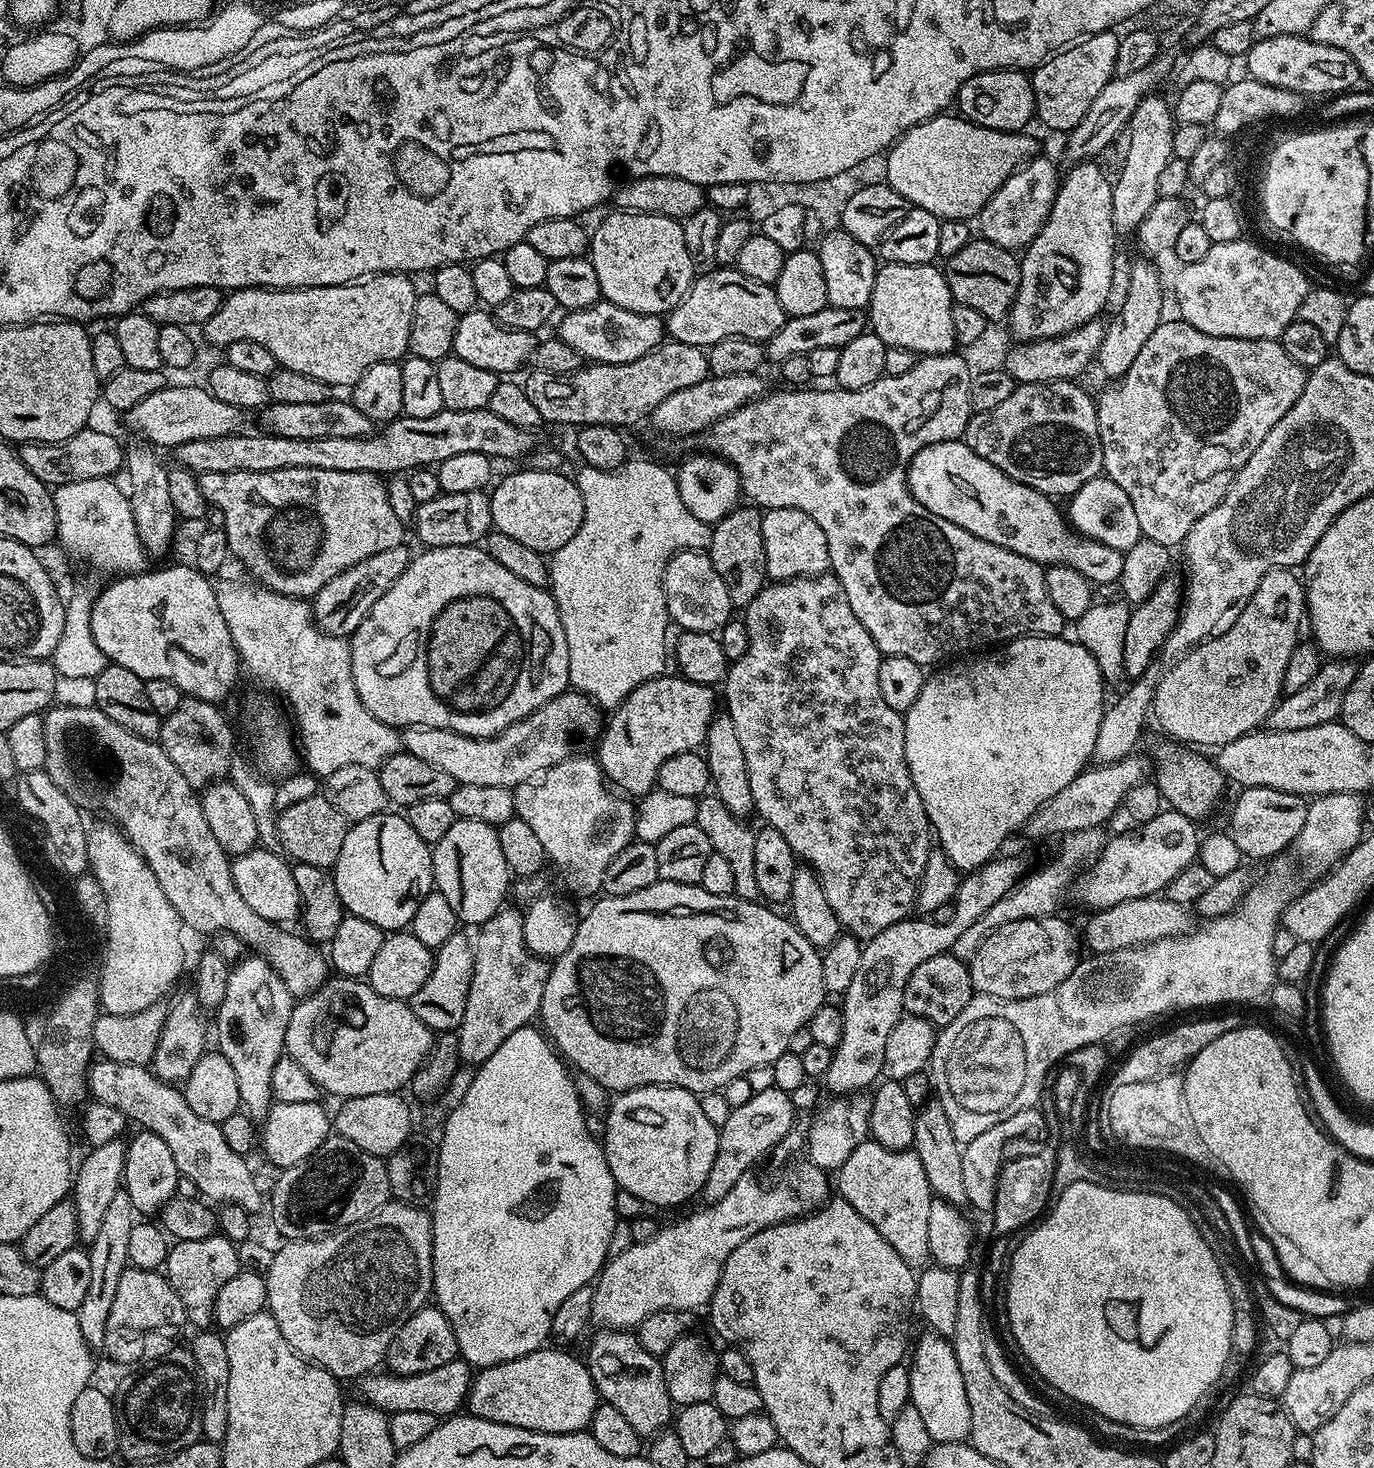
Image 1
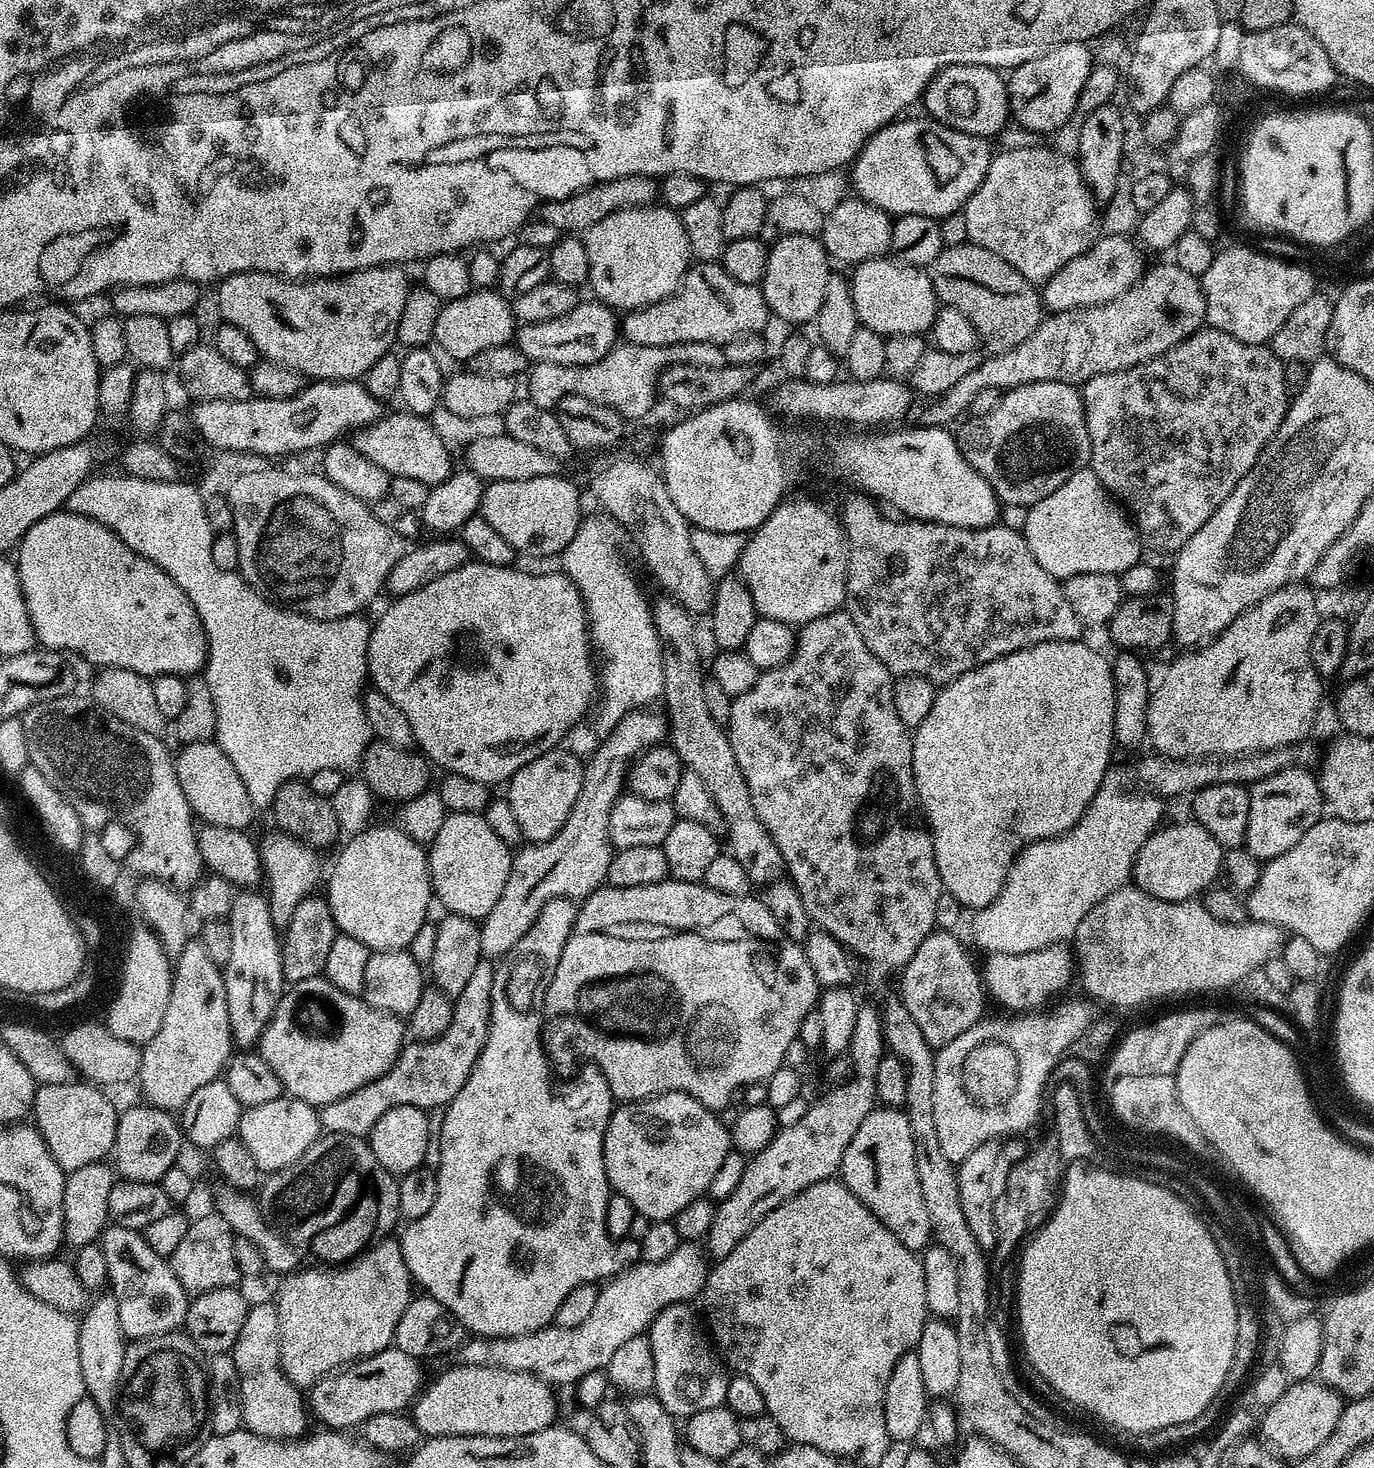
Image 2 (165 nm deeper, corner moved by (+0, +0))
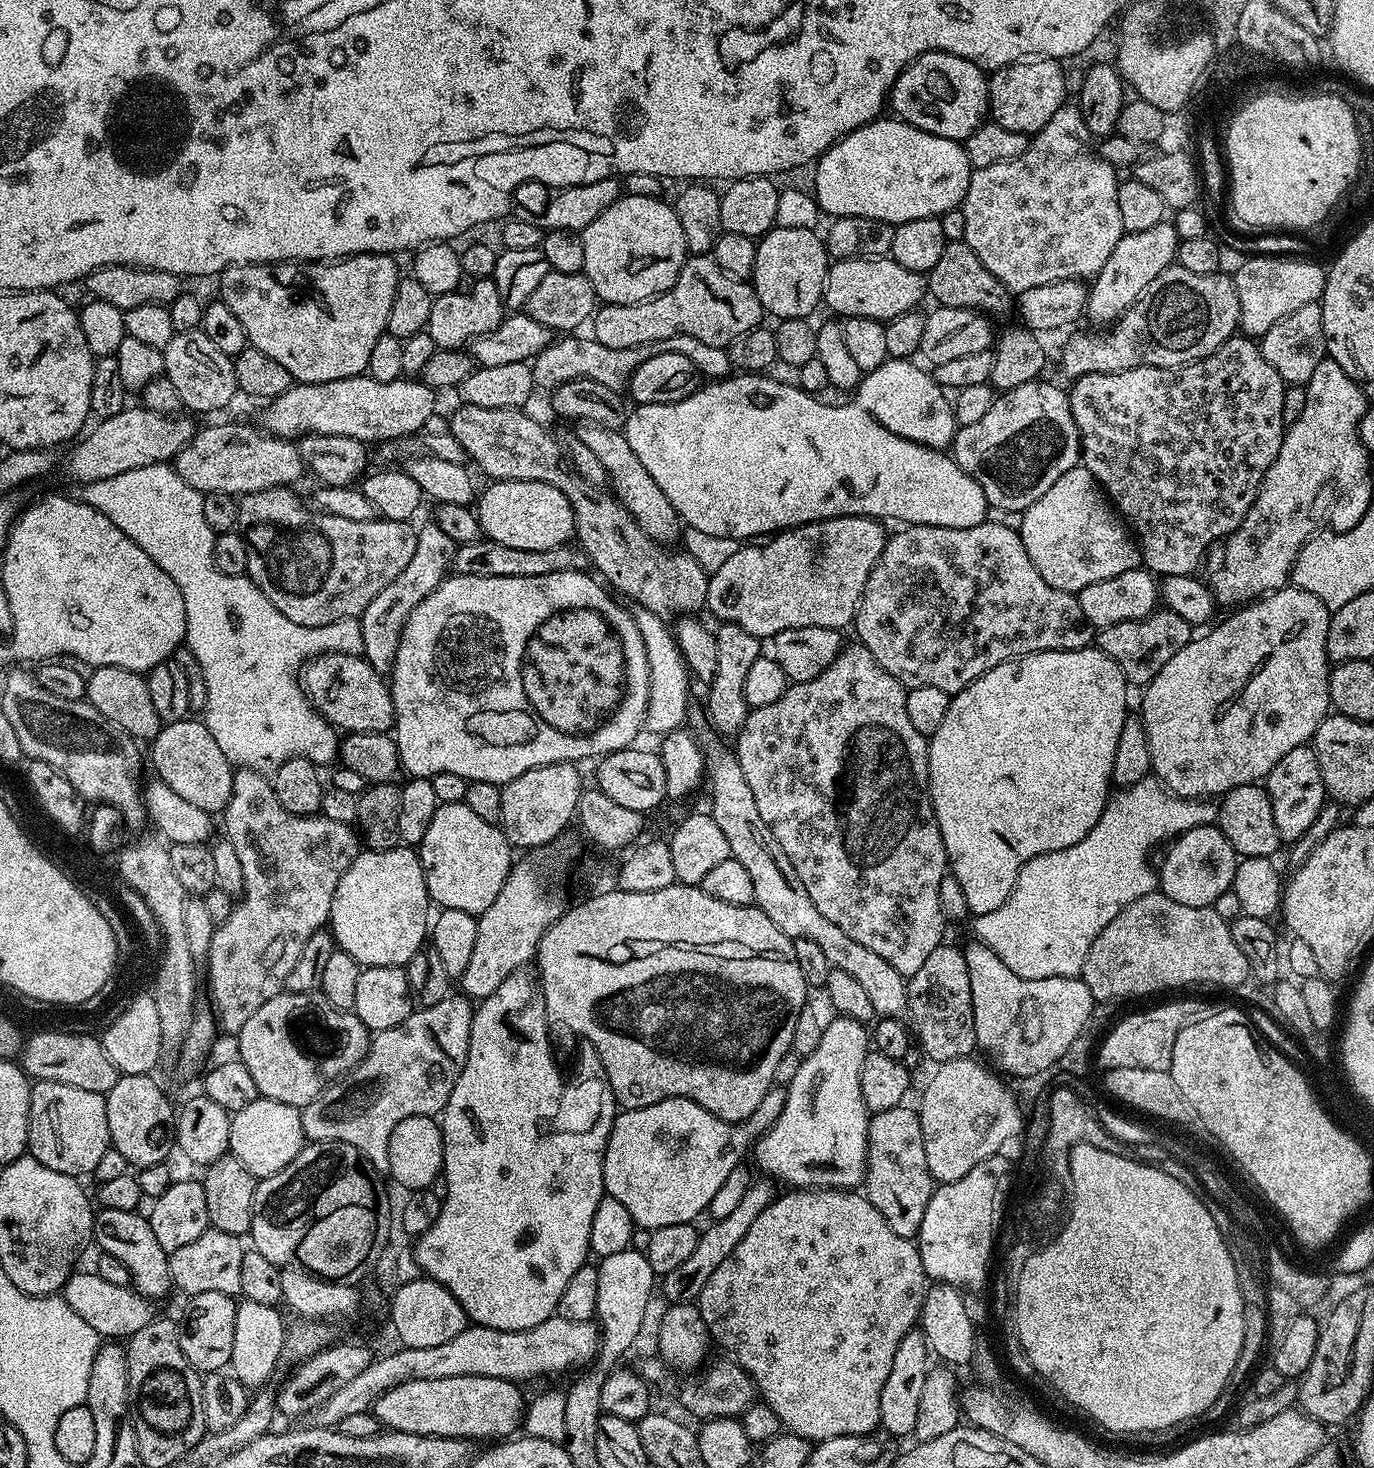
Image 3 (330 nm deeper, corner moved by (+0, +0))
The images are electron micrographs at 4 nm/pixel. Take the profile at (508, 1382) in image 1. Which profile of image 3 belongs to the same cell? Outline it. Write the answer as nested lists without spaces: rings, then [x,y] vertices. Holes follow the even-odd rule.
[[[459,1376],[458,1378],[426,1378],[425,1380],[415,1380],[414,1382],[402,1382],[402,1386],[394,1386],[390,1390],[386,1390],[374,1405],[376,1417],[380,1419],[381,1425],[385,1429],[394,1432],[409,1432],[410,1434],[422,1434],[423,1436],[445,1436],[446,1438],[454,1438],[455,1440],[467,1440],[475,1442],[475,1440],[488,1440],[484,1442],[492,1442],[497,1438],[508,1438],[513,1435],[515,1428],[521,1427],[524,1419],[524,1409],[526,1407],[526,1396],[520,1393],[521,1385],[519,1383],[503,1380],[502,1378],[486,1378],[485,1376]]]

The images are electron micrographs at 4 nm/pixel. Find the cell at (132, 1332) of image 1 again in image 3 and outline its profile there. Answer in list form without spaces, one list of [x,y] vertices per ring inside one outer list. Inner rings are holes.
[[[100,1208],[94,1216],[94,1244],[100,1252],[110,1253],[126,1266],[126,1270],[130,1270],[131,1287],[149,1300],[159,1301],[159,1296],[166,1295],[168,1288],[173,1287],[172,1275],[168,1272],[169,1253],[158,1246],[158,1238],[154,1238],[154,1230],[150,1230],[147,1215],[139,1211]]]

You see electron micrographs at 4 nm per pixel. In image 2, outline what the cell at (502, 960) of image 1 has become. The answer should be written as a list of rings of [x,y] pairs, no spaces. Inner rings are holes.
[[[480,959],[478,966],[474,966],[474,974],[470,974],[470,979],[467,980],[462,994],[454,997],[453,1020],[446,1028],[446,1032],[436,1040],[424,1042],[422,1046],[416,1042],[405,1043],[404,1047],[400,1049],[400,1057],[393,1062],[390,1070],[386,1070],[386,1074],[382,1074],[377,1080],[362,1086],[357,1092],[346,1098],[338,1098],[334,1102],[323,1105],[319,1109],[321,1129],[325,1133],[337,1132],[364,1138],[372,1131],[374,1122],[378,1122],[378,1118],[382,1118],[382,1114],[386,1114],[386,1110],[394,1110],[394,1106],[414,1106],[425,1110],[443,1109],[452,1101],[458,1094],[458,1090],[462,1090],[462,1086],[466,1086],[466,1082],[486,1046],[488,1027],[492,1021],[493,971],[493,965],[487,959]]]

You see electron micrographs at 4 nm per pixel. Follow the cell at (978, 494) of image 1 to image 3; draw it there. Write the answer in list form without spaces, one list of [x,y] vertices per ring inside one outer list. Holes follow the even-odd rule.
[[[732,374],[722,380],[705,383],[690,398],[673,404],[641,404],[629,411],[623,426],[624,437],[630,442],[630,450],[638,454],[638,462],[646,466],[650,478],[662,486],[662,494],[670,498],[674,510],[692,532],[710,534],[718,538],[730,538],[737,542],[748,542],[753,538],[764,538],[769,534],[783,532],[786,528],[797,528],[799,524],[812,524],[815,520],[829,520],[835,516],[870,516],[888,520],[904,520],[905,525],[929,524],[932,528],[969,528],[985,523],[990,505],[982,486],[961,470],[947,451],[928,448],[916,441],[907,440],[892,433],[875,420],[864,409],[853,409],[851,403],[820,404],[819,395],[804,392],[795,383],[783,384],[768,376],[772,374]]]

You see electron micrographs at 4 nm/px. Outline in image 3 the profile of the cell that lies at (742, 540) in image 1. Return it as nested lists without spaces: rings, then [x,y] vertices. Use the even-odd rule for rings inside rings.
[[[721,623],[719,627],[715,629],[718,642],[718,670],[711,684],[706,688],[708,692],[706,720],[717,733],[735,734],[744,725],[744,720],[750,711],[744,697],[746,673],[749,672],[750,666],[754,666],[756,659],[762,655],[762,648],[760,648],[762,640],[761,637],[750,634],[750,630],[742,630],[742,626],[737,624]]]

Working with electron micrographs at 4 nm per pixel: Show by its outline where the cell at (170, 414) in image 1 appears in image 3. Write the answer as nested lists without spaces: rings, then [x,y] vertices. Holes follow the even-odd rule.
[[[361,374],[342,378],[334,382],[321,384],[293,383],[286,394],[267,401],[263,405],[264,413],[261,414],[259,423],[265,432],[272,436],[281,436],[284,440],[295,441],[302,436],[313,434],[330,434],[342,438],[354,438],[365,442],[400,442],[403,436],[412,436],[432,416],[436,408],[437,393],[433,389],[420,383],[416,378],[401,378],[394,382],[378,382],[373,376]]]

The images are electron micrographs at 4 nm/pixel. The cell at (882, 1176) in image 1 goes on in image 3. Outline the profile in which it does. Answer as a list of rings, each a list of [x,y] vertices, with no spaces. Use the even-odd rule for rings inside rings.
[[[908,1106],[871,1113],[868,1122],[868,1168],[864,1171],[862,1192],[874,1210],[886,1218],[886,1226],[907,1240],[919,1237],[922,1214],[926,1214],[933,1191],[934,1181],[926,1166],[919,1115],[913,1109],[911,1112]]]

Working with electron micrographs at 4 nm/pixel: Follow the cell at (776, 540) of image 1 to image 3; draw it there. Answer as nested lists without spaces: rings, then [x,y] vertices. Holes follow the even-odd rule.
[[[835,516],[786,528],[763,542],[737,547],[736,553],[722,566],[715,566],[708,577],[707,611],[712,611],[717,621],[737,624],[742,630],[750,630],[750,634],[761,638],[771,638],[782,630],[802,626],[844,630],[847,624],[849,627],[855,621],[870,570],[874,570],[884,549],[886,531],[883,526],[879,519],[870,516]]]

